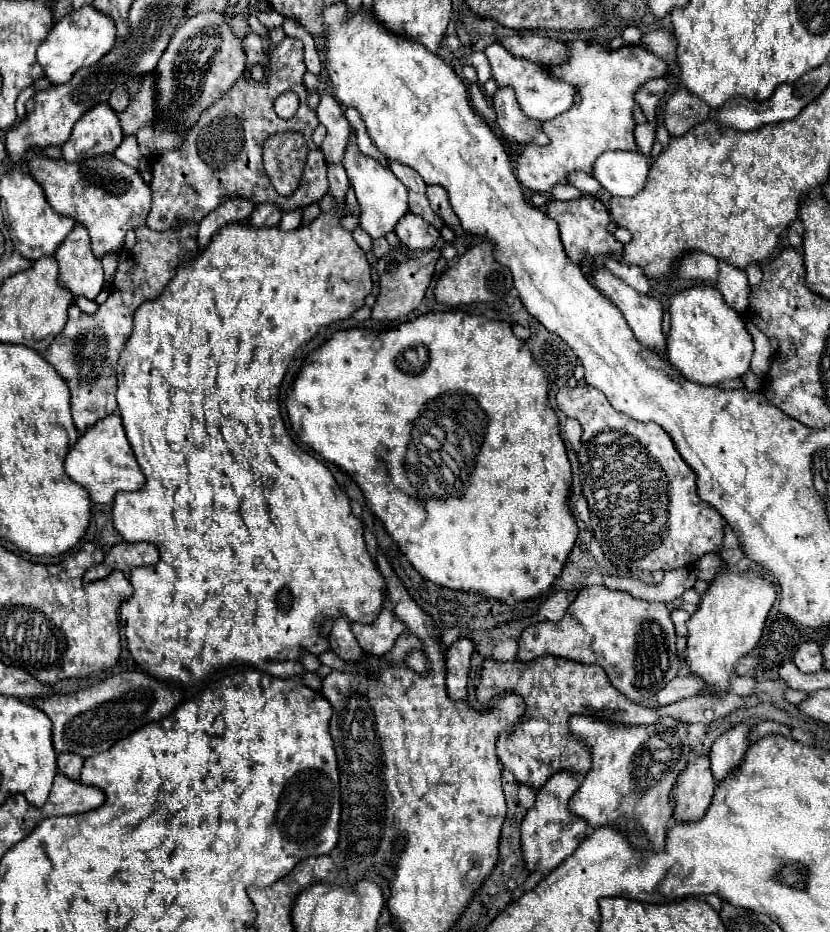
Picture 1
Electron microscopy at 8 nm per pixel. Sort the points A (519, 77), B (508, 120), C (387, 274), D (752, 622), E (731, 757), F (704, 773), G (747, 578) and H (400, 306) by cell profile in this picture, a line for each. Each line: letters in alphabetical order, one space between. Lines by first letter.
A
B
C H
D G
E
F

